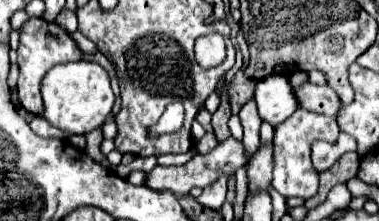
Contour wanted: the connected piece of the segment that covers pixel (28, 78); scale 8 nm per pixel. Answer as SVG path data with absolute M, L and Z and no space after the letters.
M28 18L26 24L20 28L20 46L18 46L18 68L20 68L18 100L22 108L26 108L34 116L42 116L44 112L42 96L40 96L42 76L54 64L64 64L80 58L82 58L82 50L76 46L72 36L64 28L60 28L56 22L46 22L44 18Z

